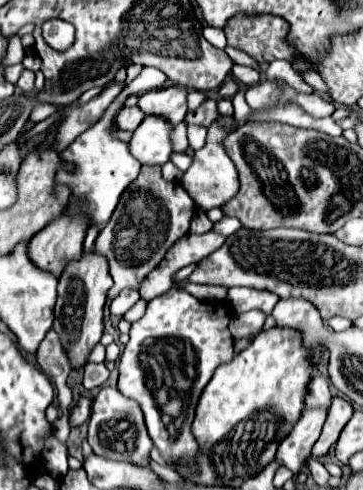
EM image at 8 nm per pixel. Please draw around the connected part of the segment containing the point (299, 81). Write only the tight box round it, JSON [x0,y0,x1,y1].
[264,61,314,93]

